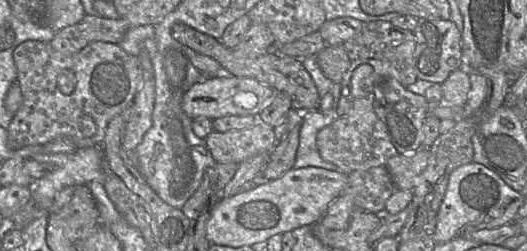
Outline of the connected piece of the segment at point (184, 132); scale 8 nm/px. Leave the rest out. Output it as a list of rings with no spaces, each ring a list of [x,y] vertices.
[[[162,20],[154,26],[157,52],[152,57],[153,72],[155,78],[155,100],[152,111],[152,125],[144,134],[137,145],[136,167],[146,183],[165,203],[182,209],[185,202],[199,187],[206,170],[217,163],[206,147],[205,140],[195,135],[192,130],[192,119],[182,109],[182,100],[185,93],[196,83],[203,79],[202,74],[190,61],[192,49],[175,40],[169,28],[161,27]]]

